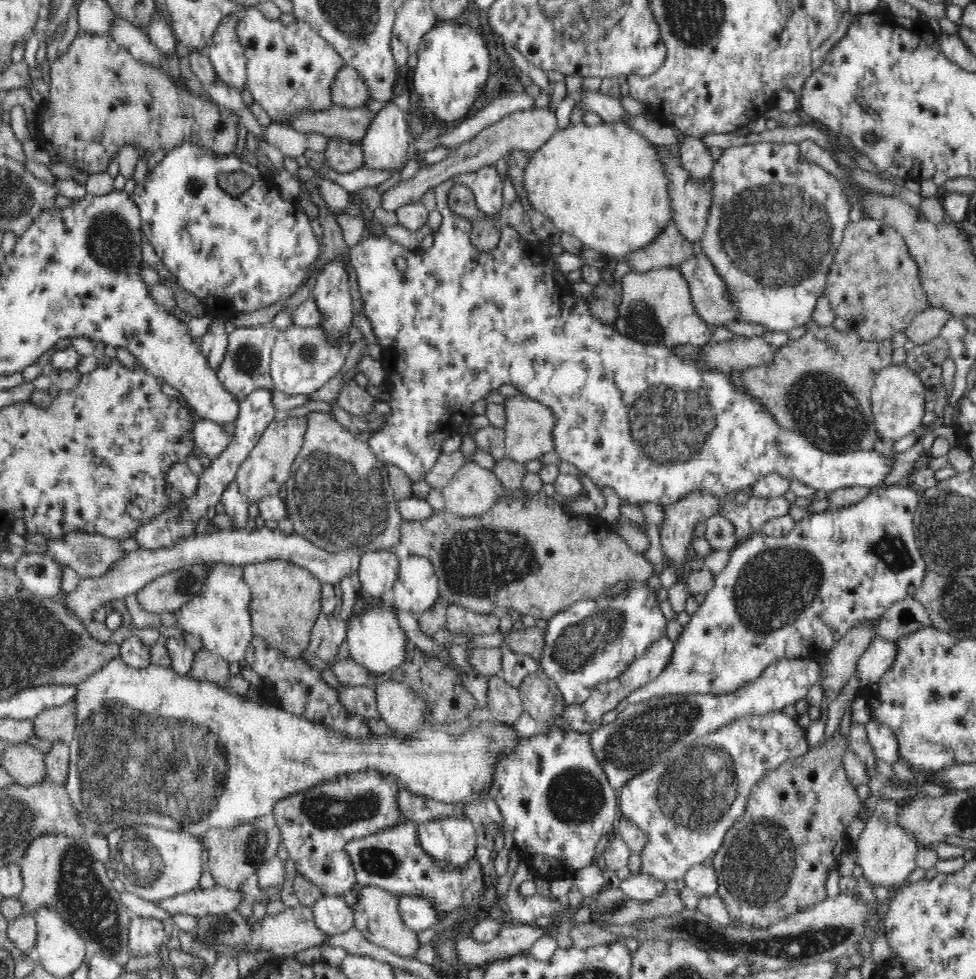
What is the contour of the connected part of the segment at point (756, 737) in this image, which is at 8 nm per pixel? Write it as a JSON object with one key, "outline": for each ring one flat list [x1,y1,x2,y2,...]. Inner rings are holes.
{"outline":[[784,710,742,715,727,726,697,739,690,747,676,749,664,762,651,765,627,780,618,792,619,810,623,818,641,828,648,837,644,850,640,852,641,872,665,884,684,879,692,865,703,863,718,852,728,828,744,814,752,786,768,770,804,755,810,750,808,746,805,730,798,725,797,718,788,716]]}

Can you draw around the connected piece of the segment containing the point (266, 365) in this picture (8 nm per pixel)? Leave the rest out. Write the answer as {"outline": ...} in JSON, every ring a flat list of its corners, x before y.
{"outline":[[264,324,250,328,232,328,229,330,224,360,216,375,222,383,222,386,230,394,238,399,238,404,256,389,274,390,275,384,271,377,270,363,271,352,278,336,279,329,272,324]]}

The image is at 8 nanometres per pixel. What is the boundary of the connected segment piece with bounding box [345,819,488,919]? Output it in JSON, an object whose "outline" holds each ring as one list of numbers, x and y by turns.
{"outline":[[401,819,400,824,346,843,345,849,355,870,357,886,372,885,396,896,424,895,440,919,460,906,466,906,469,912,479,908,488,894,484,893,484,874,479,860,472,858,464,872,448,868,444,862,430,858,420,847,416,826,415,821]]}

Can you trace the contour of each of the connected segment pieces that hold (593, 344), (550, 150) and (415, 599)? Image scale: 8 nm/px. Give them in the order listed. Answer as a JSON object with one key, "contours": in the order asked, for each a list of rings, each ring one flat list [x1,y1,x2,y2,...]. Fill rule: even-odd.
{"contours":[[[486,166,474,170,474,172,464,172,464,174,452,176,451,179,444,180,442,184,438,184,432,188,435,192,435,200,437,209,441,212,442,221,438,230,433,232,433,247,427,251,417,250,411,251,409,248,403,247,401,244,394,242,385,234,367,234,358,244,349,248,349,260,354,267,354,273,359,286,359,291,362,298,363,310,366,310,367,318,370,318,372,326,374,326,374,334,378,336,377,343,382,344,383,356,381,358,382,366,387,374,398,374,398,376,390,376,390,384,394,386,392,400,390,400,390,408,392,414,386,418,382,430,376,430,374,436,368,440,370,448,374,455,382,460,385,464,389,463,397,468,400,468,412,482,418,482,425,479,426,474,432,470,436,462,441,456,442,450,440,444,446,438,434,438,434,434,438,434,442,428,448,428,450,432,456,432,458,428,464,427,466,418,473,418,474,412,472,404,476,400,482,400,492,390,498,389,502,384,512,384,522,394,530,397,532,400,540,401,552,409,555,415,555,428,553,432,554,444,553,450,560,457,560,461,573,464,576,469,581,471,599,489,608,487,614,489,620,501,626,501,633,505,642,503,650,503,656,505,672,505,673,502,678,502,682,497,688,497,693,490,700,490,700,493,706,493,716,497,718,501,724,500,727,494,738,492,752,488,767,475,778,474,783,478,798,480,803,485,806,485,815,491,822,490,826,493,833,492,840,488,850,487,868,487,874,489,880,487,880,482,886,478,888,468,890,468,890,460,884,457,882,453,876,450,858,450,857,452,848,453,828,453,823,452,819,448,814,447,809,443,804,436,789,431,780,426,776,422,772,413,768,413,766,409,762,409,760,404,752,399,749,393,741,393,738,388,730,382,730,376,722,375,718,371,704,368,704,366,694,362,694,359,682,359,672,351,671,347,664,345,654,345,652,343,642,343,628,335,624,335,617,330,612,324,600,322,599,319,592,316,592,311,586,297,577,296,570,288,565,285,564,280,558,278,556,272,548,268,548,272,544,275,535,267,534,247,530,245,528,240,524,240,520,233,511,225,502,226,500,228,500,239,496,247,488,252,476,249,470,243,470,232,472,230,472,222,465,217,456,215,448,207,447,196,448,190,456,184,464,184,464,188,468,188,468,192,472,192,476,201,476,206,479,210,487,215,498,215,502,204,502,186,500,175,497,174,493,166],[396,260,406,260,406,268,400,270]],[[602,122,596,126,586,126,584,123,569,125,566,129,557,129,554,134,547,140,533,155,526,155,526,165,524,166,524,180,521,181,521,189,525,192,525,202,532,210,542,213,554,223,554,226,567,232,572,236,576,236,584,247,597,251,605,256,608,261,624,261,628,255,637,252,640,248,648,246,668,223,672,221,672,206,669,204,668,198,668,178,665,178,664,171,657,158,654,145,646,139,641,133,626,126,624,123,608,123]],[[420,555,398,560,398,576,391,591,398,609,416,615,433,608,441,596,433,564]]]}

